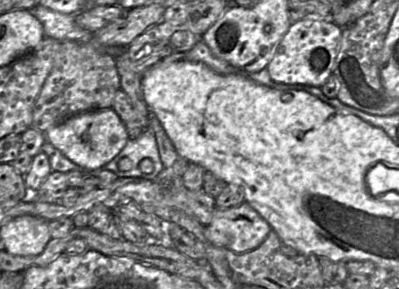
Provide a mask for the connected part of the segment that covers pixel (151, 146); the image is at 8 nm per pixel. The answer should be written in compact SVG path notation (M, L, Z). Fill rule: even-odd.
M146 129L138 138L129 138L124 148L103 168L116 173L118 177L138 177L154 180L164 169L164 165L160 159L153 132L150 129ZM125 157L130 158L133 162L132 169L128 171L122 171L119 168L120 160ZM144 158L151 159L153 162L153 171L151 173L143 173L139 168L140 161Z

